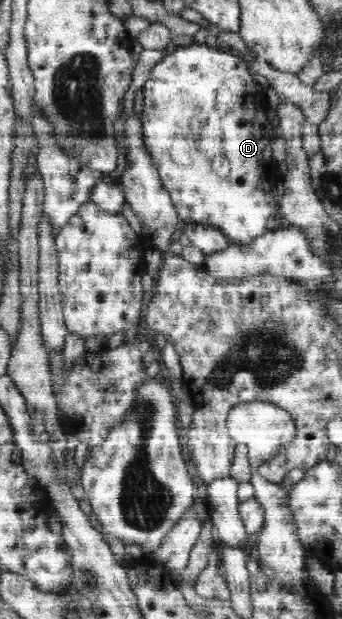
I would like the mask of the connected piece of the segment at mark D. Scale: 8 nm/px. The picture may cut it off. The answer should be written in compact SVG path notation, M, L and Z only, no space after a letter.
M193 42L184 47L178 46L172 52L168 52L149 73L149 77L143 88L143 137L146 149L153 158L154 166L157 166L162 186L170 193L179 220L198 222L204 226L220 229L228 237L230 244L249 245L255 238L262 236L268 229L268 218L278 209L279 203L274 200L272 188L280 181L278 175L279 163L272 157L272 140L279 135L278 129L266 116L266 88L260 86L252 78L246 61L241 56L231 54L223 49L208 47L205 43Z

